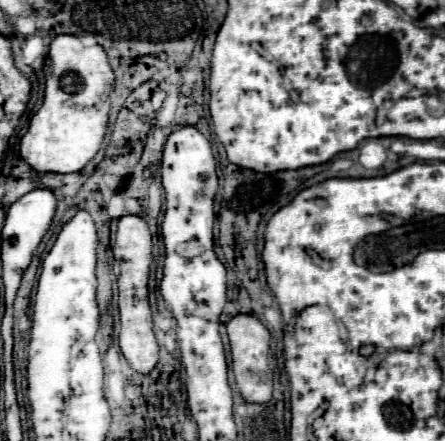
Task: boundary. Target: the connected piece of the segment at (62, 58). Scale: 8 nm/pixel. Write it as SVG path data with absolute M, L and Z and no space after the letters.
M58 35L44 63L44 103L20 139L20 157L38 173L78 173L100 149L110 113L114 73L102 47L86 47L74 35Z

